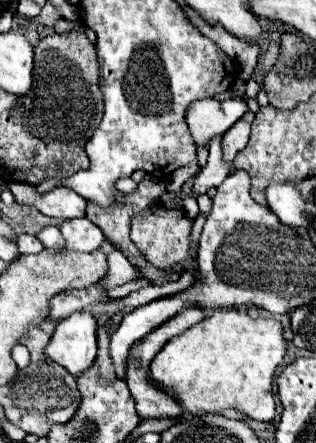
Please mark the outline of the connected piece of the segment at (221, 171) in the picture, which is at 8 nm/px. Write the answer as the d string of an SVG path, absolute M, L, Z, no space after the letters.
M212 138L208 164L206 164L206 168L202 168L200 174L196 176L190 196L192 196L192 198L198 198L200 194L206 194L208 188L220 186L220 182L228 176L228 170L230 170L230 162L224 162L224 160L222 160L220 138Z

